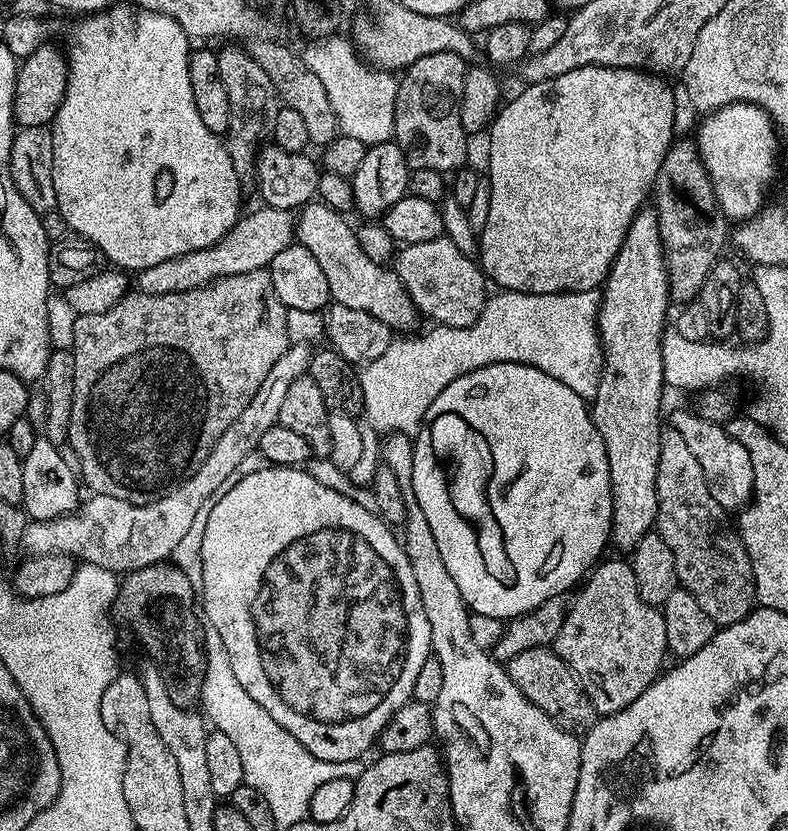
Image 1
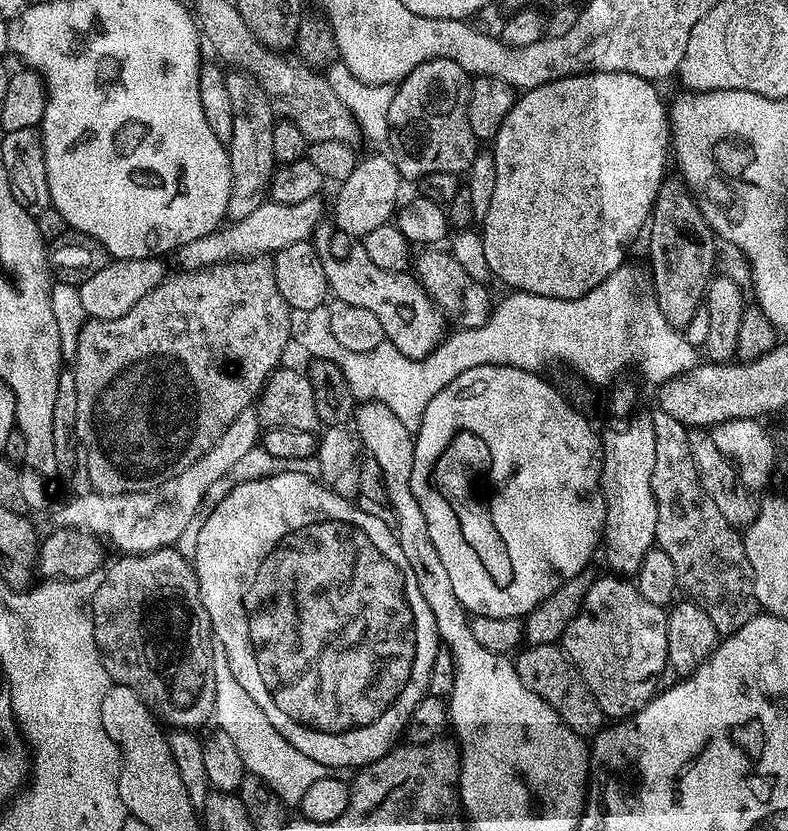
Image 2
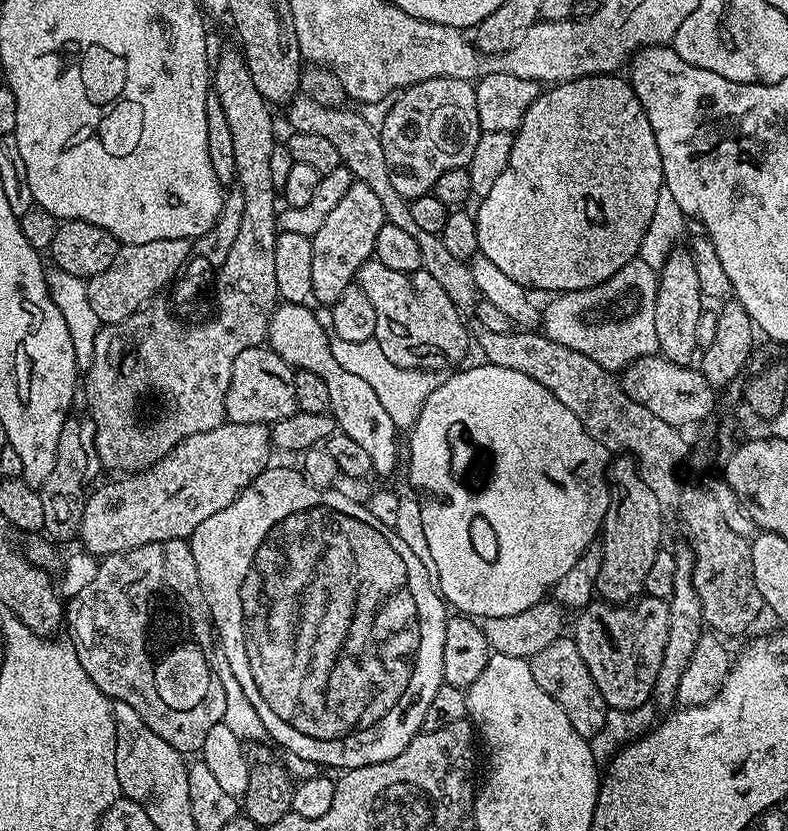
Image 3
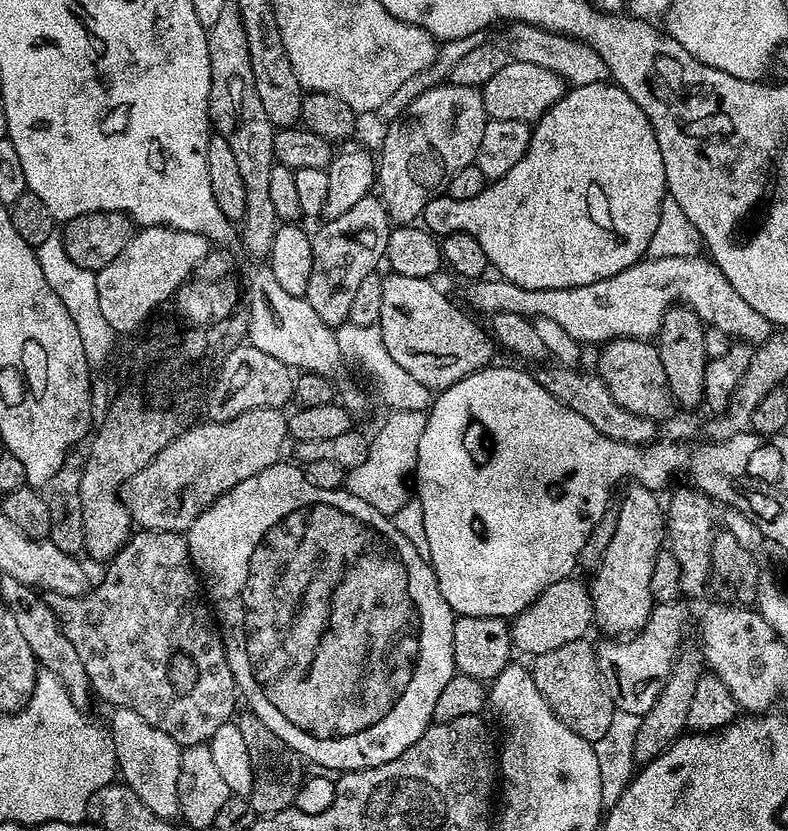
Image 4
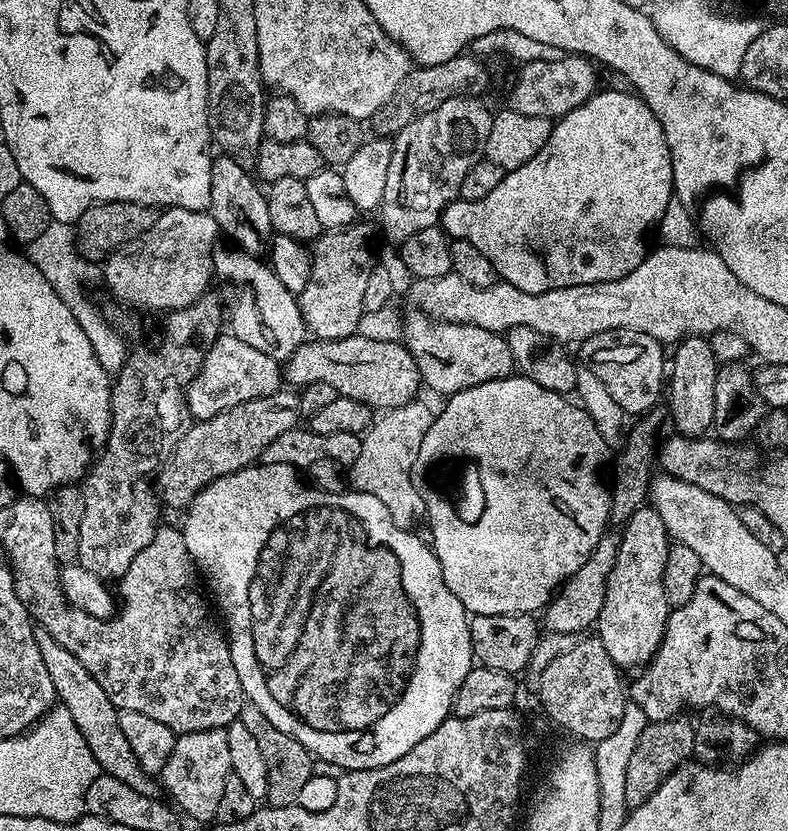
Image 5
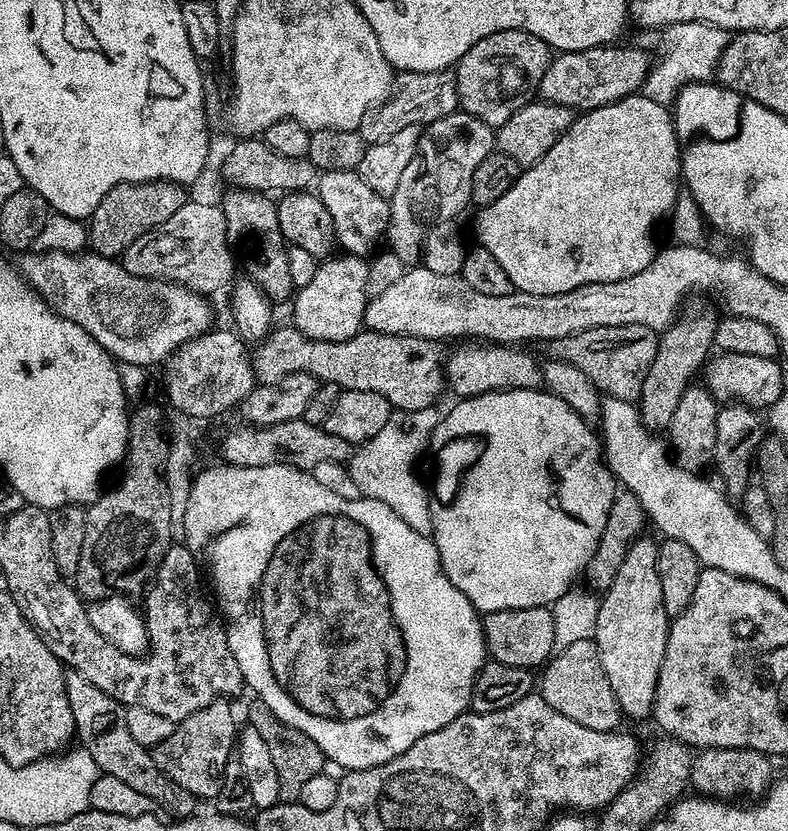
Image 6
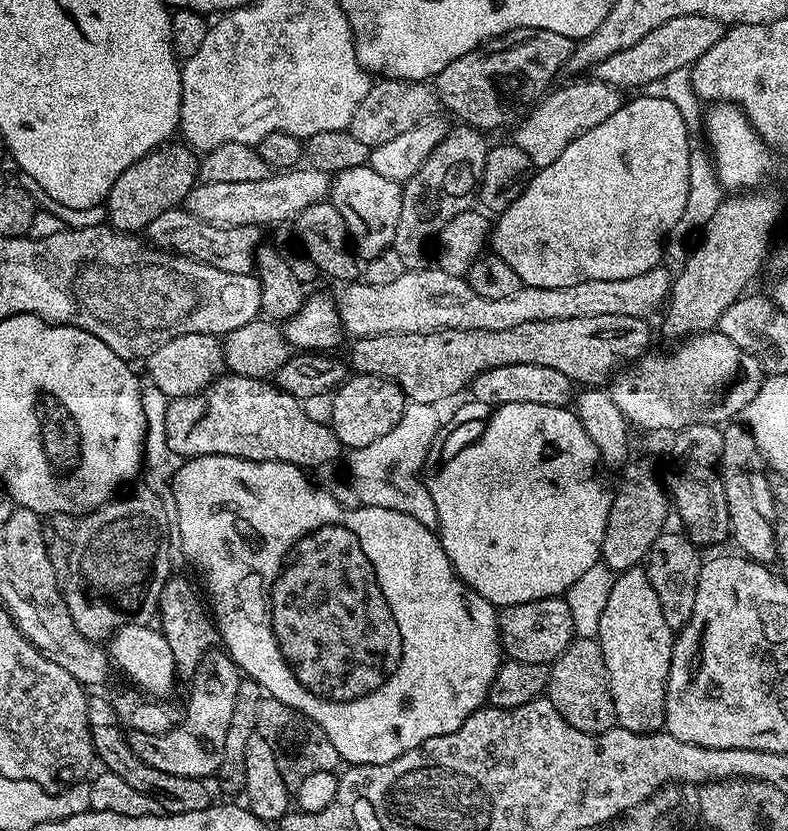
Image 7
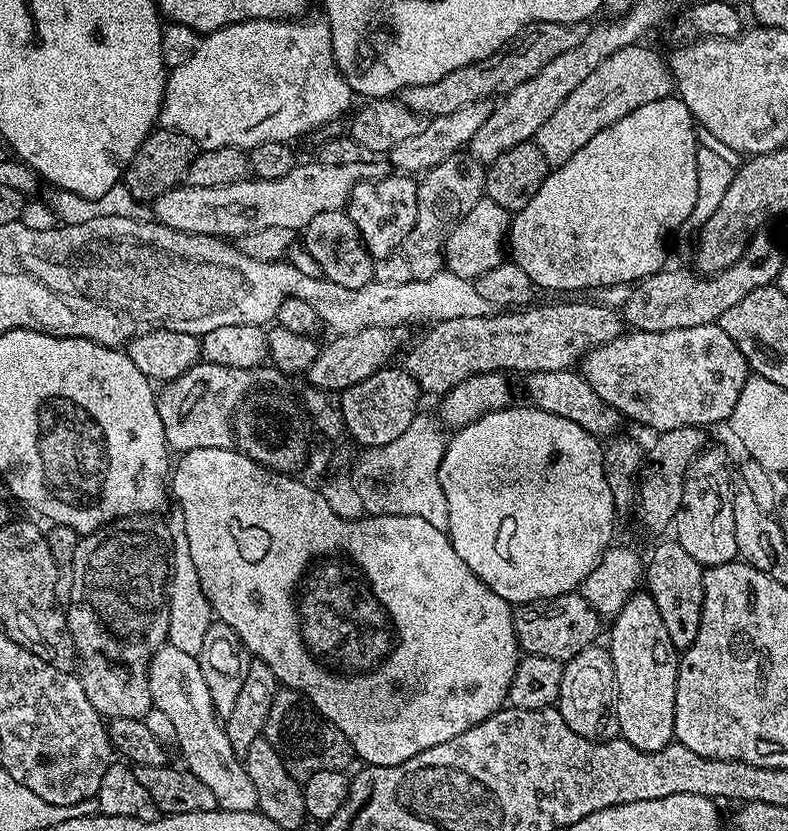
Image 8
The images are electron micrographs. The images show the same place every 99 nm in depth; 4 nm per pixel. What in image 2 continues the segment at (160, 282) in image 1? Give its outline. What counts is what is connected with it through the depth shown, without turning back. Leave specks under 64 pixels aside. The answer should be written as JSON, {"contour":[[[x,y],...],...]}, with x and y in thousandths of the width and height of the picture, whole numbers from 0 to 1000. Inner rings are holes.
{"contour":[[[406,236],[388,238],[388,243],[373,243],[372,245],[348,245],[336,243],[327,248],[320,258],[307,262],[306,266],[296,268],[291,278],[283,276],[280,279],[261,279],[256,286],[246,291],[236,291],[221,304],[221,312],[228,316],[227,321],[235,327],[253,327],[255,323],[268,323],[272,318],[283,318],[286,313],[296,310],[310,310],[319,306],[348,306],[372,291],[396,289],[407,273],[406,264],[411,260],[411,245]]]}

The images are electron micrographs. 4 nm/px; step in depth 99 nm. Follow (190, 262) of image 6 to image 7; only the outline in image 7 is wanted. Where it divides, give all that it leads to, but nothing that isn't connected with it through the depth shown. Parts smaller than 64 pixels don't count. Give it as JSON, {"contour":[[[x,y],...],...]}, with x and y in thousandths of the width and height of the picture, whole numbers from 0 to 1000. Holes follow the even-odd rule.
{"contour":[[[230,248],[211,253],[211,258],[201,258],[201,262],[190,267],[185,284],[197,297],[226,303],[230,308],[244,308],[247,313],[272,320],[277,325],[316,330],[325,321],[325,301],[332,292],[330,279],[331,276],[322,270],[301,274],[263,270]]]}

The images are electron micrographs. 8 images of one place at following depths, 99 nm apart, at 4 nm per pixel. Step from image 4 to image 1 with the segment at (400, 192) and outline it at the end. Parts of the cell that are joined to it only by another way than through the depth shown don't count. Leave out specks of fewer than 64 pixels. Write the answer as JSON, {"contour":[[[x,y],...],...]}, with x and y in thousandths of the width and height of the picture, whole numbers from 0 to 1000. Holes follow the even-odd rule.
{"contour":[[[575,63],[541,65],[530,70],[519,82],[511,83],[503,108],[503,125],[499,128],[497,162],[500,172],[510,181],[519,203],[556,205],[565,209],[577,208],[579,203],[590,201],[594,188],[595,160],[589,158],[584,141],[584,119],[588,113],[588,99],[591,96],[595,78]]]}

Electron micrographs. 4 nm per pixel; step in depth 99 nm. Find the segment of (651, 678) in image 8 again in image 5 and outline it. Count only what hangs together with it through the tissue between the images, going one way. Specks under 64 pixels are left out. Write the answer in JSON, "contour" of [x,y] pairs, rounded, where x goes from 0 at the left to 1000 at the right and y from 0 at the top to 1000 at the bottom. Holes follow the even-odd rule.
{"contour":[[[826,609],[810,613],[805,620],[789,632],[786,641],[787,656],[779,671],[779,681],[774,686],[774,696],[769,700],[769,724],[764,724],[761,744],[754,756],[759,762],[764,777],[769,777],[769,787],[788,806],[816,805],[824,799],[843,767],[843,756],[848,751],[850,728],[843,709],[843,687],[845,686],[845,667],[850,658],[850,646],[845,633]]]}

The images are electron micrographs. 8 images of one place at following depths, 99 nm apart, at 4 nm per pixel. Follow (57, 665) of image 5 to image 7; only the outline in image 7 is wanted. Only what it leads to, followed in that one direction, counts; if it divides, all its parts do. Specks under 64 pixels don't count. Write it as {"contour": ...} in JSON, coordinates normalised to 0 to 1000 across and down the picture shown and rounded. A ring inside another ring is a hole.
{"contour":[[[113,836],[112,868],[117,875],[117,897],[122,904],[123,916],[136,928],[150,931],[150,936],[170,946],[170,951],[180,951],[180,955],[195,960],[204,978],[241,980],[246,975],[261,975],[269,971],[272,959],[259,939],[226,936],[226,931],[209,931],[207,927],[195,927],[195,922],[185,922],[185,917],[180,917],[180,912],[175,912],[170,903],[165,903],[159,877],[155,878],[147,872],[147,852],[135,839]]]}

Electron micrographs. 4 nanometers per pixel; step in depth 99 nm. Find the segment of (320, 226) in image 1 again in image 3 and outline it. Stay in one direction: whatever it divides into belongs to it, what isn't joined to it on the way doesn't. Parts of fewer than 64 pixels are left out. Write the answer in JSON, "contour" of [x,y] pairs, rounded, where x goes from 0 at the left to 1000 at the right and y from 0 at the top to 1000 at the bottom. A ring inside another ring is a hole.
{"contour":[[[476,310],[457,323],[457,348],[470,359],[477,379],[475,408],[485,416],[485,426],[511,443],[539,443],[542,448],[562,449],[590,437],[589,427],[596,419],[596,400],[584,375],[566,359],[561,344],[539,327],[510,330],[485,320]]]}

